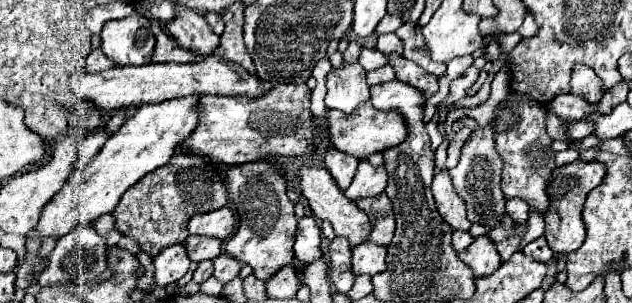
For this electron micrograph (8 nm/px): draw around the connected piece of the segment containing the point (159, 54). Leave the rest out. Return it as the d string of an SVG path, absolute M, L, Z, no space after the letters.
M152 20L152 30L156 36L156 48L154 48L154 56L152 62L156 63L190 63L199 62L203 58L190 52L190 50L182 50L174 38L170 38L170 34L158 24L158 20Z

